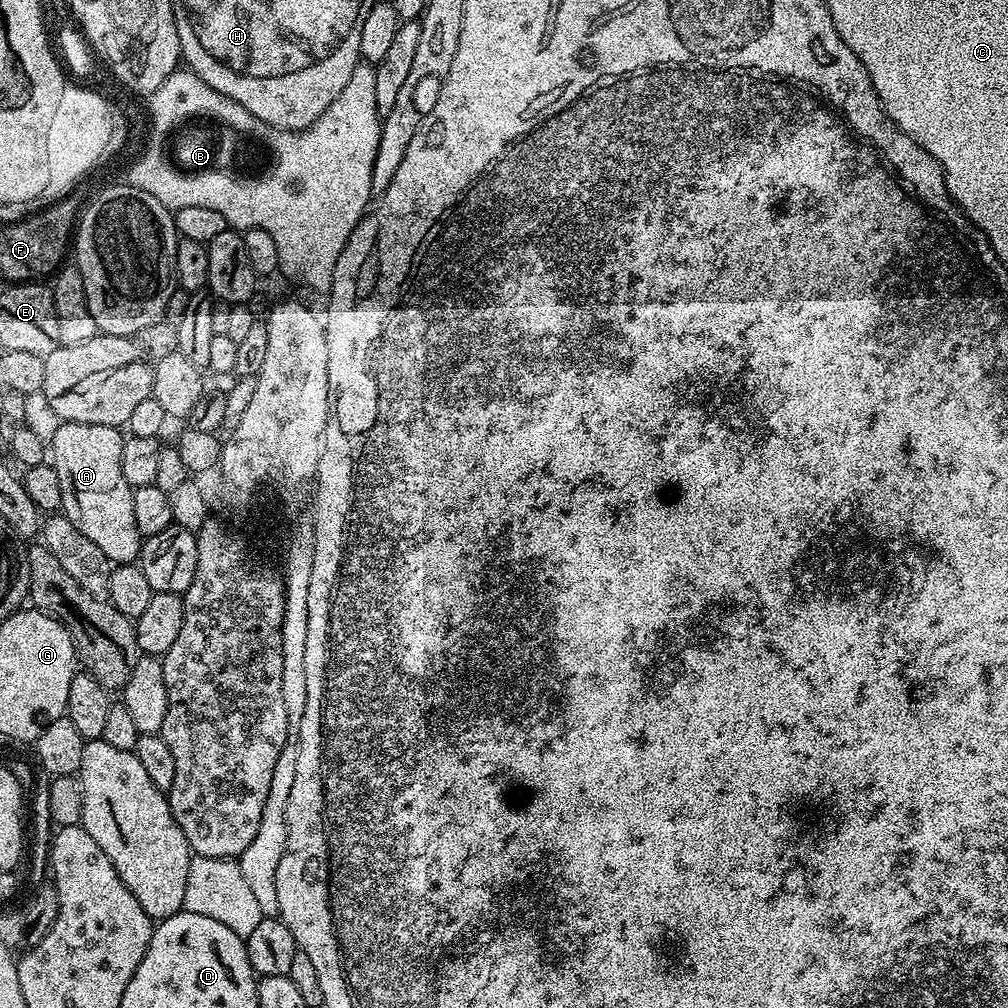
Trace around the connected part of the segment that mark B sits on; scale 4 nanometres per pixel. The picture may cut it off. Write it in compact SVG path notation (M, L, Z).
M367 62L357 64L354 74L350 74L350 82L346 82L342 94L338 94L338 98L334 102L330 102L328 109L309 128L304 128L300 132L281 132L279 128L262 122L262 118L252 120L254 114L250 114L250 110L240 112L240 108L236 108L238 102L228 104L230 98L220 100L222 94L212 96L215 90L212 89L211 92L208 92L210 86L204 88L206 82L202 82L202 78L198 78L198 74L194 74L191 70L174 71L168 75L166 82L159 84L150 94L149 100L152 101L146 104L147 111L150 113L150 131L146 136L148 149L141 154L140 161L129 170L128 176L126 176L127 183L133 184L138 190L146 190L146 194L158 198L158 202L162 202L162 206L166 206L170 210L185 208L186 206L210 206L210 210L218 210L218 214L222 214L222 218L226 218L226 222L233 229L261 228L266 230L278 246L278 258L282 272L288 276L293 276L296 280L301 280L306 287L313 288L316 292L327 293L332 286L334 266L338 262L350 234L369 211L370 201L374 196L372 171L374 170L374 158L378 154L382 123L382 117L378 114L374 102L375 77L376 69L373 65Z

